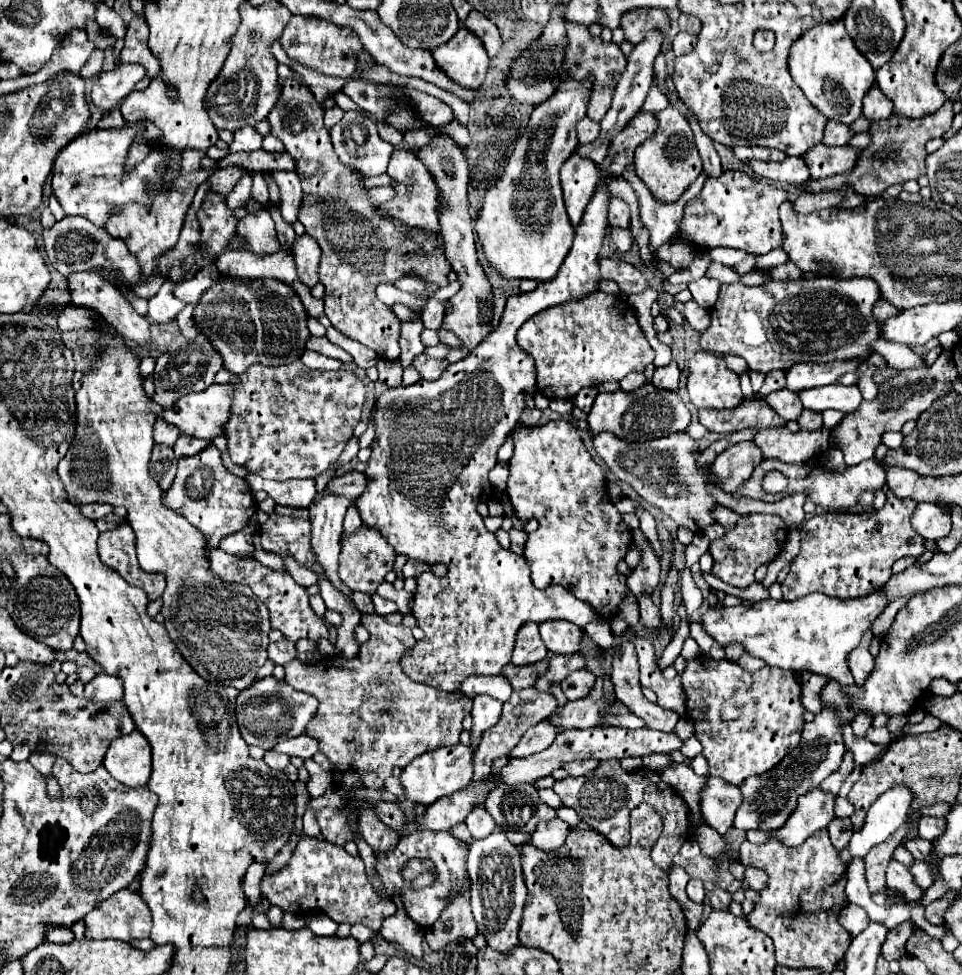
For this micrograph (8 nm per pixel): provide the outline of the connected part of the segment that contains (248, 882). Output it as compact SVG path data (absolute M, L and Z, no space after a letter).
M253 863L247 869L247 875L243 879L243 891L247 897L247 905L257 905L255 901L261 901L261 895L257 895L257 869L265 869L265 863Z

